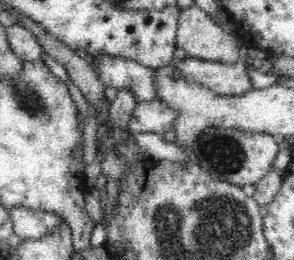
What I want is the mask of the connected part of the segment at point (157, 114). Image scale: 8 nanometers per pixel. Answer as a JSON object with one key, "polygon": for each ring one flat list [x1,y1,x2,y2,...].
{"polygon":[[156,97,142,98,134,108,126,127,136,136,138,133,161,133,173,129,178,112]]}

